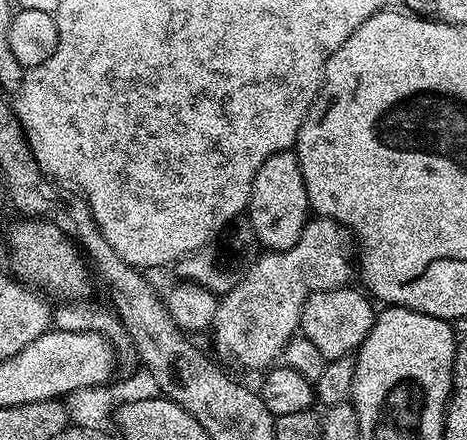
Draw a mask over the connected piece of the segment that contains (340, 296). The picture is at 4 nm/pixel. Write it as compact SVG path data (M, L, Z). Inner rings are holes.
M347 285L317 291L308 297L302 307L301 334L306 335L308 341L312 341L312 345L316 345L316 349L320 349L320 353L324 353L328 361L354 355L364 337L368 337L376 318L376 307L371 296L361 290L353 291L352 288L353 286Z

